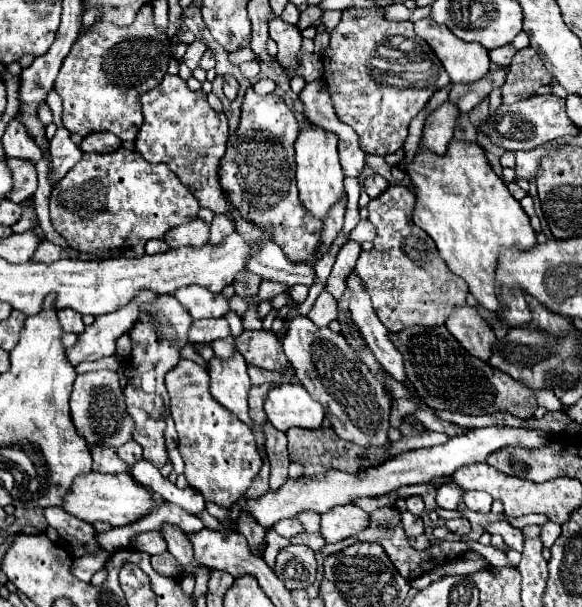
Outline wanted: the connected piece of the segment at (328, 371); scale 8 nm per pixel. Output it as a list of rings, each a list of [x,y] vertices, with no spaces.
[[[291,297],[285,307],[289,313],[285,317],[287,333],[283,337],[283,349],[299,383],[323,405],[325,417],[331,419],[331,427],[339,437],[359,445],[383,445],[387,441],[391,403],[385,397],[381,383],[359,361],[341,333],[333,333],[329,327],[317,327],[311,323],[297,311],[299,303]]]

